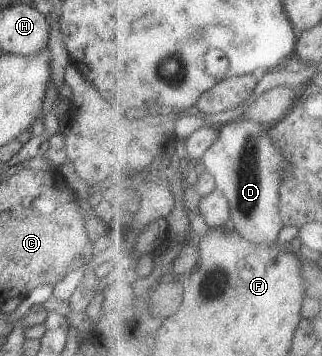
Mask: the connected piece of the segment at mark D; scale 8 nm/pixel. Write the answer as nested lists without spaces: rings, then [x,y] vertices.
[[[239,119],[220,127],[221,138],[210,149],[202,162],[206,166],[206,172],[216,177],[220,191],[226,193],[232,205],[232,228],[234,228],[244,239],[250,243],[262,245],[275,241],[280,237],[280,231],[284,229],[285,223],[282,219],[282,197],[281,190],[286,179],[286,171],[290,167],[284,149],[270,137],[272,125],[258,123],[258,121],[244,121]]]

